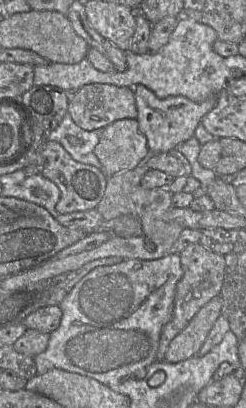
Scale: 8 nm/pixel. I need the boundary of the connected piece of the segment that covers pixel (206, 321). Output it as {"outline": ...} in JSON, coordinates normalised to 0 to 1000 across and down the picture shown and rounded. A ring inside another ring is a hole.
{"outline":[[[894,723],[829,748],[691,838],[671,882],[687,890],[724,890],[797,873],[870,792],[894,777],[902,752],[907,733]]]}

